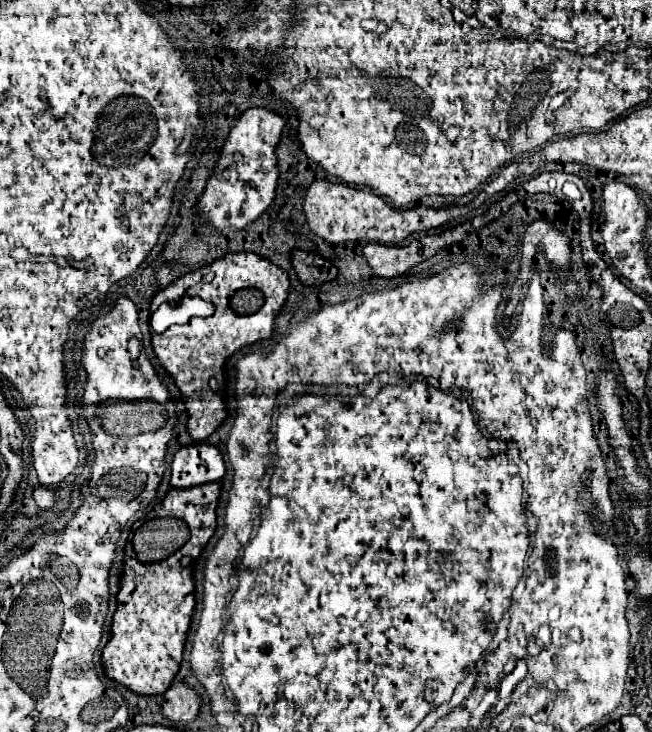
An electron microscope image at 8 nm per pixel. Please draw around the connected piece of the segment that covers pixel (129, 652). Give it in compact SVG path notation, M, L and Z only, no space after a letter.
M199 530L191 532L183 550L177 550L171 558L151 564L143 564L137 558L125 558L125 566L119 576L113 630L107 646L103 648L103 666L109 668L111 680L119 680L119 684L135 694L163 694L179 670L191 612L195 608L191 578L193 560L209 538L211 536L203 536Z

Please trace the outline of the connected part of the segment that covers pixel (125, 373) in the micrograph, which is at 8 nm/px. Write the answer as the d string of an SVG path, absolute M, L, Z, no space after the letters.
M119 296L115 306L107 314L91 322L85 334L85 342L81 348L81 364L87 372L87 380L83 386L85 396L80 405L84 412L94 412L97 415L96 405L101 401L131 401L133 398L150 398L162 403L170 400L171 396L167 388L157 378L155 368L151 366L146 354L141 354L136 364L131 360L127 352L127 340L131 336L141 338L141 330L137 326L137 310L135 310L135 304L127 296Z

